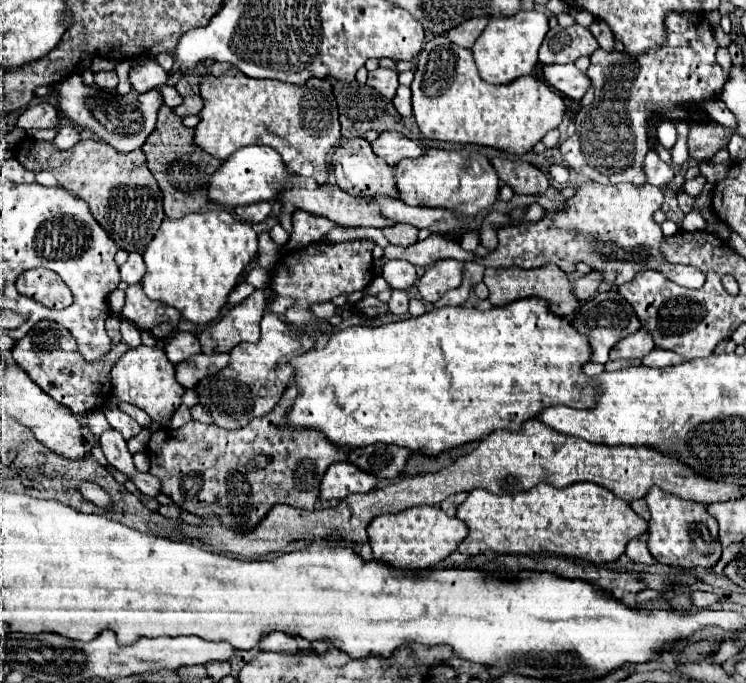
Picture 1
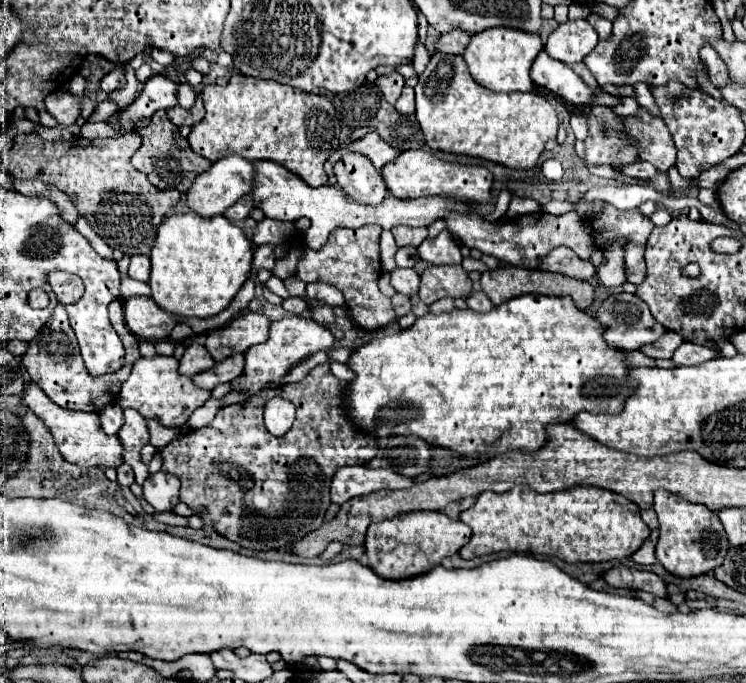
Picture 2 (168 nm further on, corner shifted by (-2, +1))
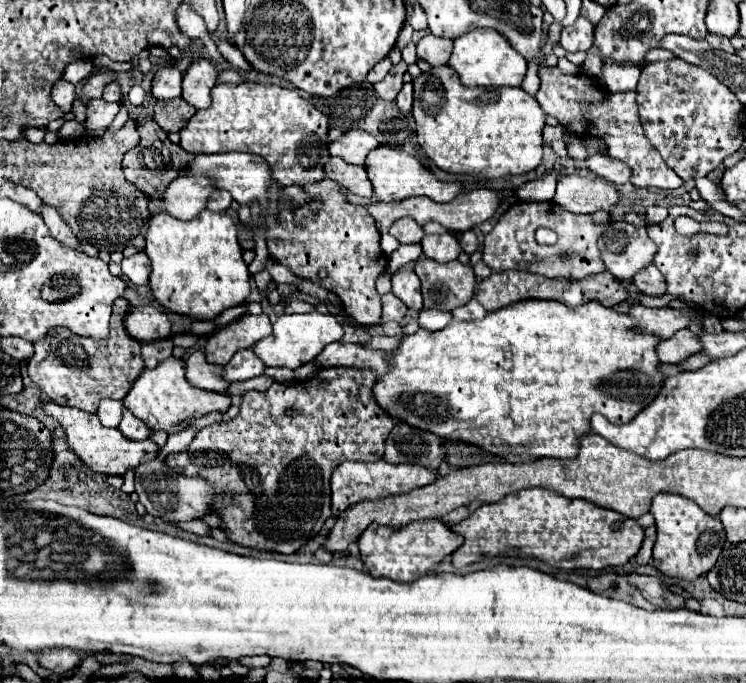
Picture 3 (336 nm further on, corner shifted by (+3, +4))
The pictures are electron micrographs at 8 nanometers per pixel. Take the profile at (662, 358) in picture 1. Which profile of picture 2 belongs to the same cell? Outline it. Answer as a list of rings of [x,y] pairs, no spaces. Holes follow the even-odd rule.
[[[683,343],[675,355],[673,355],[673,361],[675,365],[701,365],[709,359],[715,359],[715,357],[721,357],[717,349],[713,347],[707,347],[707,345],[695,345],[695,343]]]

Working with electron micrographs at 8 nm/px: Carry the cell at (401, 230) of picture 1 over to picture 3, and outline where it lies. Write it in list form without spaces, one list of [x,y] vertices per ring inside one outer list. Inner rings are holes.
[[[404,216],[400,220],[396,220],[392,226],[390,226],[390,234],[400,242],[400,244],[416,244],[422,240],[424,236],[424,230],[420,224],[416,224],[412,218]]]

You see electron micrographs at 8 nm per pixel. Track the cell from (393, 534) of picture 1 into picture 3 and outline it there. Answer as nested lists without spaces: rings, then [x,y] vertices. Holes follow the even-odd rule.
[[[414,520],[410,524],[388,528],[380,524],[370,524],[362,536],[358,538],[360,546],[360,558],[368,572],[374,578],[390,578],[394,582],[414,582],[420,576],[426,576],[434,566],[448,554],[452,554],[460,544],[464,542],[464,536],[458,532],[452,532],[442,520]]]

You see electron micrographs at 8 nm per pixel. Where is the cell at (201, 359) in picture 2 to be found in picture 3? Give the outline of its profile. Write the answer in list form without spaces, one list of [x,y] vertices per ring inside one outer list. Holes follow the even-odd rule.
[[[196,350],[186,358],[186,380],[202,390],[212,392],[224,392],[228,388],[228,382],[220,378],[222,366],[206,362],[204,352]]]

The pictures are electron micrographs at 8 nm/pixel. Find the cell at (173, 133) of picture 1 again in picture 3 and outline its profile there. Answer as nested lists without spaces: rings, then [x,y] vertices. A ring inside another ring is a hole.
[[[142,118],[138,122],[138,132],[140,132],[138,146],[128,150],[124,154],[124,160],[122,160],[124,176],[150,200],[162,200],[168,184],[190,166],[190,162],[196,158],[196,154],[182,150],[178,144],[172,144],[168,134],[164,134],[162,128],[158,128],[154,118]]]

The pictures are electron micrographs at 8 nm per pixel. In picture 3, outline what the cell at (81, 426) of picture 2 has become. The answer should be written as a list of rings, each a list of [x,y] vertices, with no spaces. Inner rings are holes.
[[[42,402],[42,408],[48,416],[56,418],[64,432],[66,432],[66,444],[68,448],[94,472],[100,474],[114,474],[114,476],[122,476],[128,468],[136,468],[144,462],[150,462],[156,458],[158,454],[158,446],[146,438],[140,442],[128,440],[122,436],[122,432],[118,428],[106,428],[100,424],[96,414],[86,414],[80,408],[70,408],[70,406],[58,406],[54,402]]]

